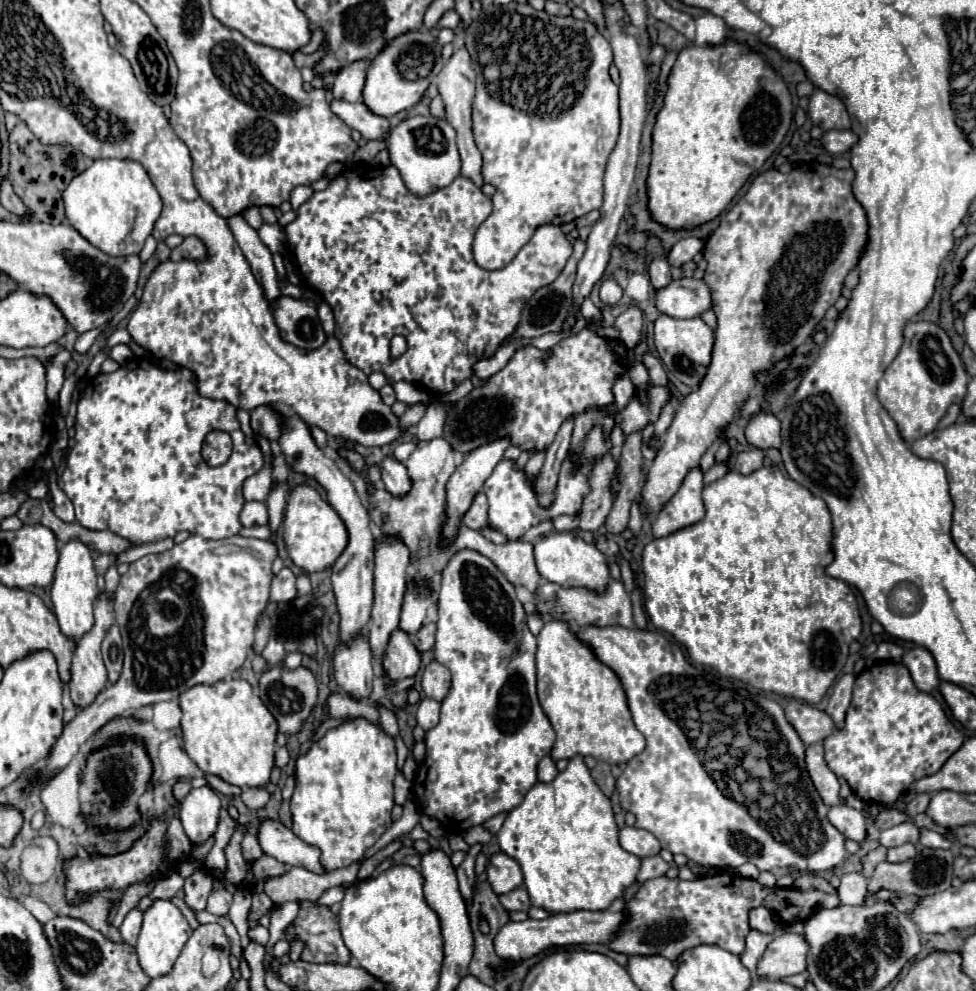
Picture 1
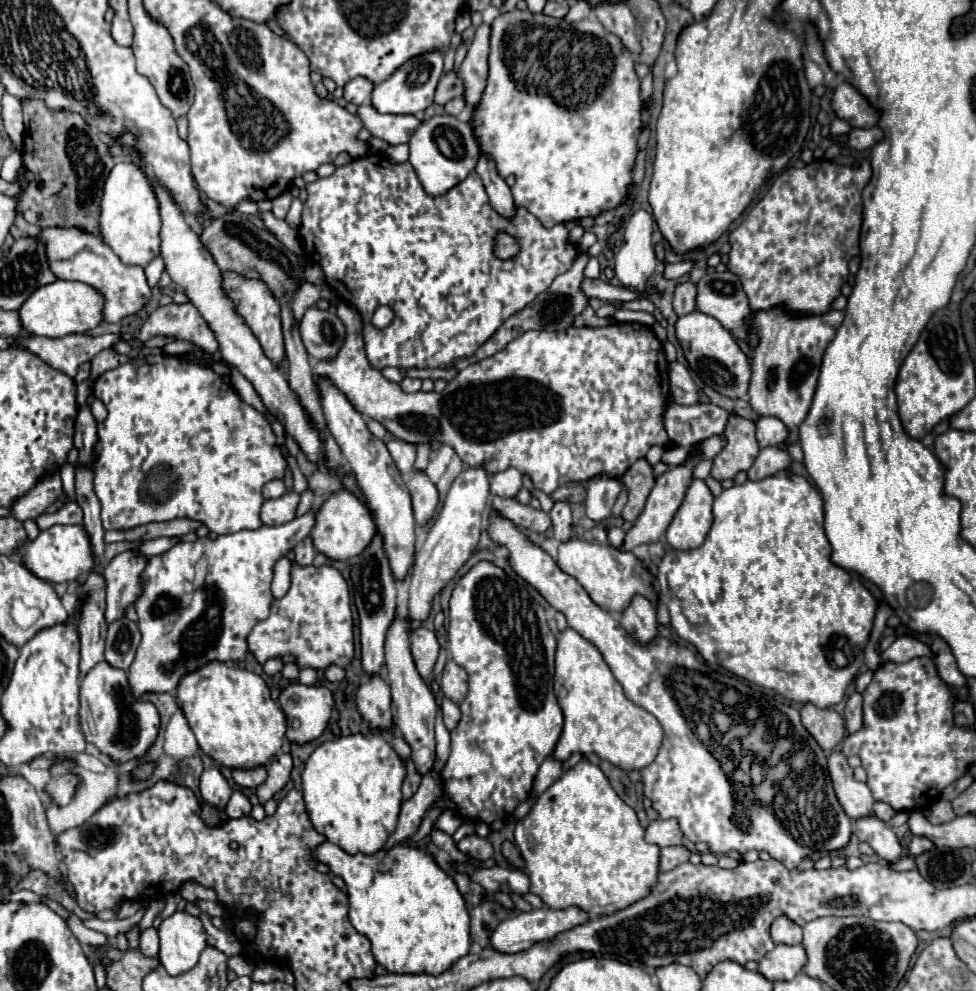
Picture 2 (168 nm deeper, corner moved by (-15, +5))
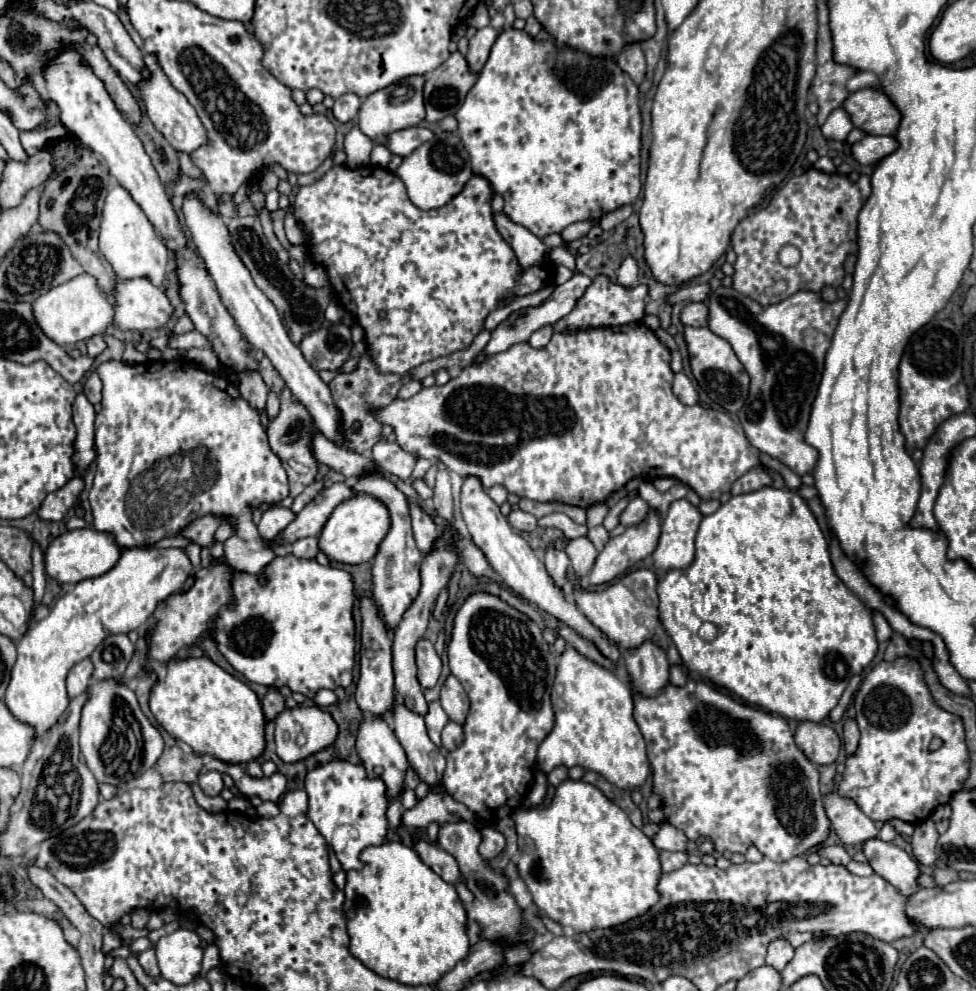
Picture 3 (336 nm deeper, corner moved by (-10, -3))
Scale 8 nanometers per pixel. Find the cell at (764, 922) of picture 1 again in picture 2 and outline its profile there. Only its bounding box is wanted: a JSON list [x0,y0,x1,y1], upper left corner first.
[771,916,801,944]

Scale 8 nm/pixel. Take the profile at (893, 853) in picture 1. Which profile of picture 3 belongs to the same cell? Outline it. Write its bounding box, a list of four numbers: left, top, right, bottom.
[912,818,938,866]

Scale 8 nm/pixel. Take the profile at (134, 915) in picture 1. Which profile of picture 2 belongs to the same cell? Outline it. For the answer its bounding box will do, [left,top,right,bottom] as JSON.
[139,928,159,958]

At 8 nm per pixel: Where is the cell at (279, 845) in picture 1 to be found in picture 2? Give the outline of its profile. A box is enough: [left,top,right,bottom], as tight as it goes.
[313,842,469,974]

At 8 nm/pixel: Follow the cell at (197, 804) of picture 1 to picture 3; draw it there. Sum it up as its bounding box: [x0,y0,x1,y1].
[198,772,224,796]

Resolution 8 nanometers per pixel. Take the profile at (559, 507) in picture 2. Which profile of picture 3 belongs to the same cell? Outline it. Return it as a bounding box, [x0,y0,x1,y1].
[544,548,570,586]

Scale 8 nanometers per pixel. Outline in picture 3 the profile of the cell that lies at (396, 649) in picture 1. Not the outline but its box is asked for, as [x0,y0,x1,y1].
[416,640,442,688]

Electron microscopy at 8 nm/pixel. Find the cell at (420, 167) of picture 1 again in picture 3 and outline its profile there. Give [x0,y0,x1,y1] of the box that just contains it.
[396,128,472,210]

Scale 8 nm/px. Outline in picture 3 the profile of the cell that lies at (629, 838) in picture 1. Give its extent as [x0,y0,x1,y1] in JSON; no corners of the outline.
[652,822,686,850]

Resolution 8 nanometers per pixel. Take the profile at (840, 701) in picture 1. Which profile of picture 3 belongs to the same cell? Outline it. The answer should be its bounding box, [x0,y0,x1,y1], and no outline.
[844,718,860,752]

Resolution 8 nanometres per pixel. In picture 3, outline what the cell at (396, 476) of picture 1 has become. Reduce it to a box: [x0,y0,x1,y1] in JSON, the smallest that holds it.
[410,502,438,554]

